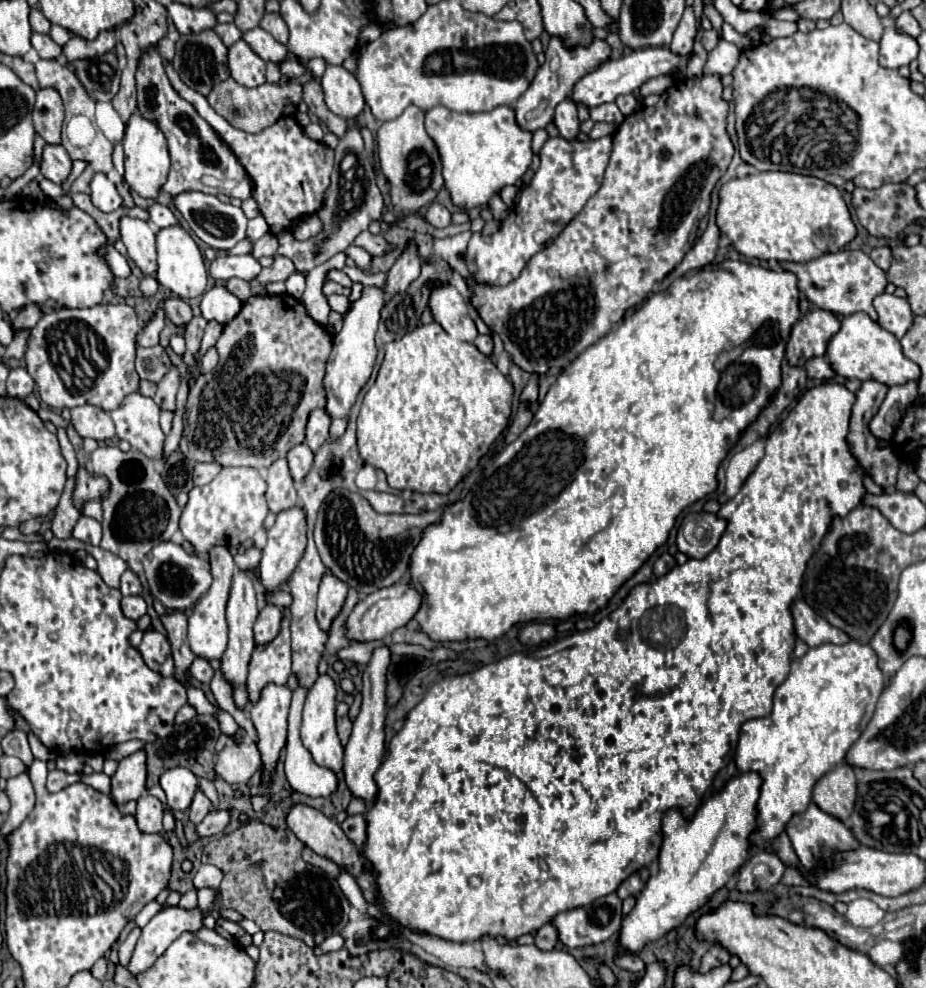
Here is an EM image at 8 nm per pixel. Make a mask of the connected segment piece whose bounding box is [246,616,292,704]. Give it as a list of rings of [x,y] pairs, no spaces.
[[[284,616],[278,636],[270,644],[254,648],[246,682],[250,704],[260,698],[260,692],[266,684],[286,684],[290,676],[290,666],[290,622]]]

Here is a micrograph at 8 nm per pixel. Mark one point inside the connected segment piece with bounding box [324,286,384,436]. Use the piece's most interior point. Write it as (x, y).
(350, 364)

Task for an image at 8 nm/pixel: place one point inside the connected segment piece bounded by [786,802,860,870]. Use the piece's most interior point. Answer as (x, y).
(814, 834)

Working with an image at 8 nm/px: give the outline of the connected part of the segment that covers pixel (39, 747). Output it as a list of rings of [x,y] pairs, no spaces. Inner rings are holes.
[[[28,732],[28,742],[30,742],[30,748],[32,748],[32,754],[36,756],[36,758],[40,758],[40,760],[44,760],[44,762],[48,762],[50,758],[52,758],[52,754],[50,754],[50,750],[32,734],[32,732]]]

